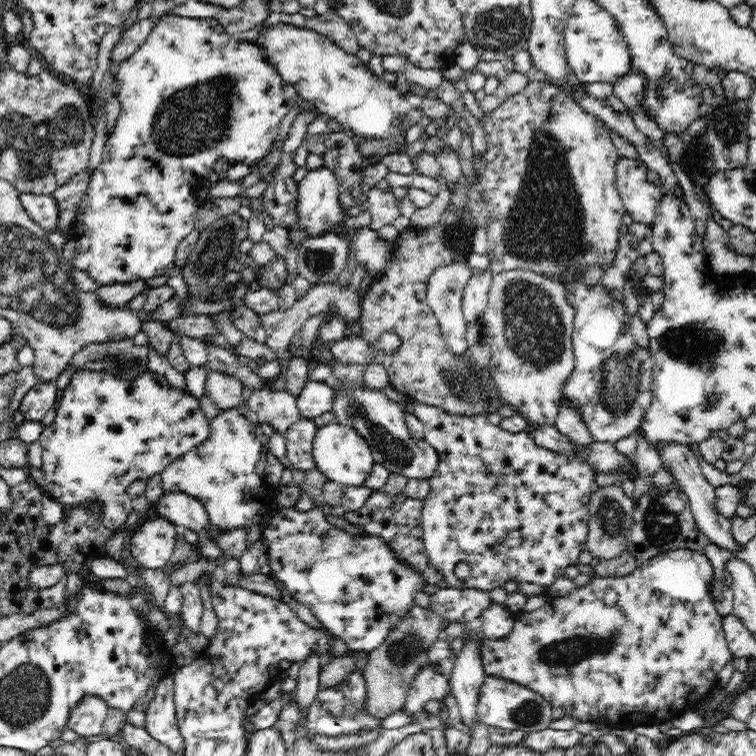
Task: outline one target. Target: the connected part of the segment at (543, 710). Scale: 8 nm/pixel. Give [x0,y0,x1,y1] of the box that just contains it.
[476,676,554,733]

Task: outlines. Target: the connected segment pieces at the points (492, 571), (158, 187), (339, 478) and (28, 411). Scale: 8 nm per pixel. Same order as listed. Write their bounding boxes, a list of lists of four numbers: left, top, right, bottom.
[[402,399,599,591],[62,16,299,285],[311,422,375,486],[19,381,60,421]]

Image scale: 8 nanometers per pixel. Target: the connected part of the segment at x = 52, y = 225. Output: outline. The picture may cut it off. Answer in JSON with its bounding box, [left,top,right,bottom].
[18,193,58,231]

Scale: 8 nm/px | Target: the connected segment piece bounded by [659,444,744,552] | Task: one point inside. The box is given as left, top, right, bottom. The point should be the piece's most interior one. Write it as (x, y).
(682, 463)

